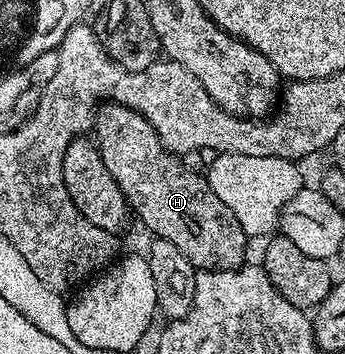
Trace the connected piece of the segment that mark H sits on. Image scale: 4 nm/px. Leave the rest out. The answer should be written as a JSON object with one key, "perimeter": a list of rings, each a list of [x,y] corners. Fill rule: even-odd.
{"perimeter":[[[100,104],[93,113],[94,133],[93,144],[99,150],[109,175],[113,175],[113,179],[121,187],[130,212],[134,216],[135,213],[139,216],[140,223],[149,232],[155,233],[151,235],[160,241],[173,243],[173,247],[177,247],[177,251],[181,251],[181,255],[189,259],[196,271],[237,269],[248,260],[249,238],[244,233],[241,223],[237,223],[233,211],[229,211],[229,207],[225,207],[225,203],[217,199],[213,187],[209,187],[206,176],[199,169],[190,169],[183,162],[182,156],[168,153],[163,148],[157,131],[153,131],[151,124],[140,113],[124,105]]]}

